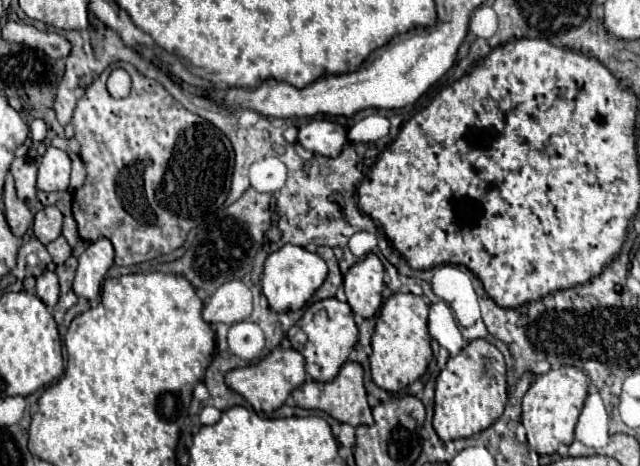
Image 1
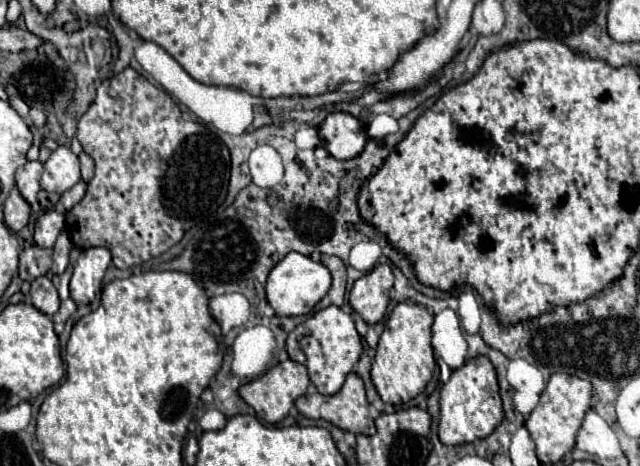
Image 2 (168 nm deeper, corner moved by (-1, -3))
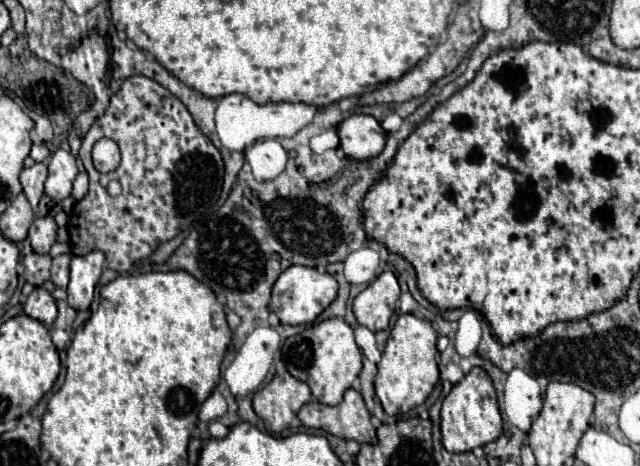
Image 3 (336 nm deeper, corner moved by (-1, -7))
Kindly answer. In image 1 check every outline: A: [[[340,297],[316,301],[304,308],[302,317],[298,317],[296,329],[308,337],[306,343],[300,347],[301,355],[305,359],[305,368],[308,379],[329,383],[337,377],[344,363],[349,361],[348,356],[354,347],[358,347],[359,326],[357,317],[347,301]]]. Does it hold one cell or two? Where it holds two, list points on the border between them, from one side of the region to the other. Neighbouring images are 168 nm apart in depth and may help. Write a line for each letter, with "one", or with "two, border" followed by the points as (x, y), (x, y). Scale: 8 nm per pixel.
A: one

